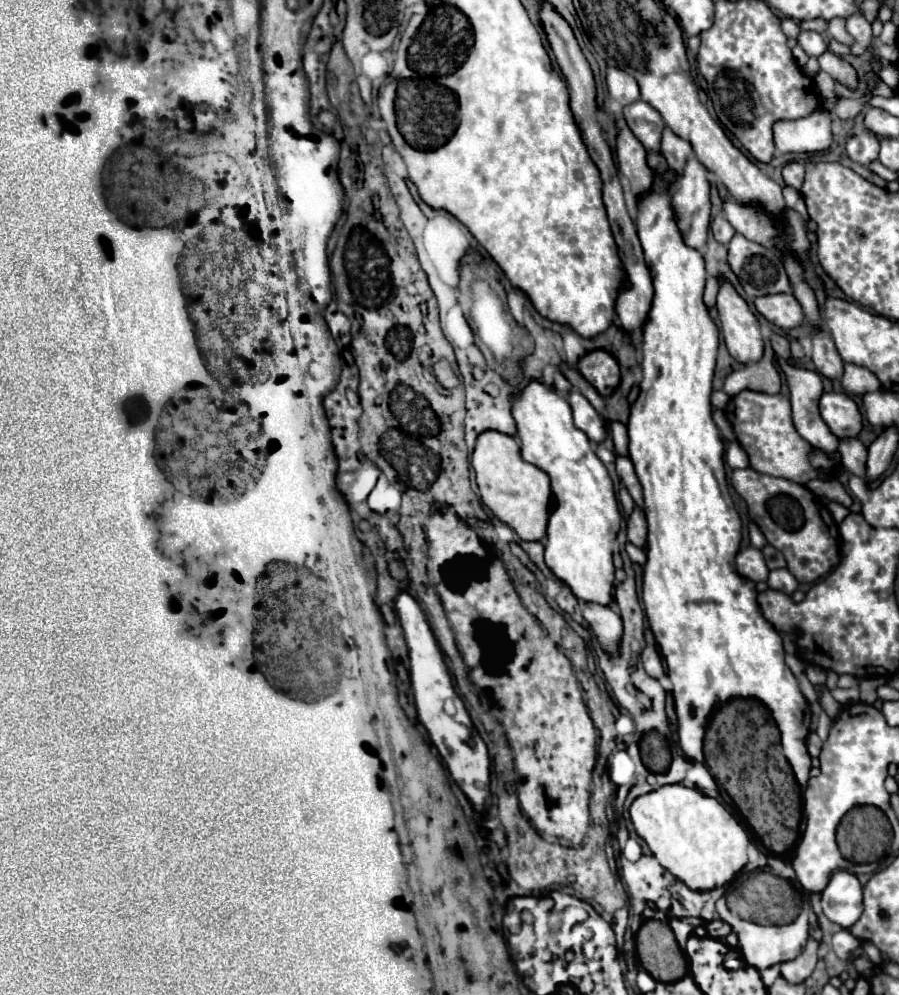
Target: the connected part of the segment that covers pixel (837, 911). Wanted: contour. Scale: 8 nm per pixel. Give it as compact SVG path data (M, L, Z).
M834 873L822 891L824 915L840 927L852 927L862 913L862 885L852 873Z

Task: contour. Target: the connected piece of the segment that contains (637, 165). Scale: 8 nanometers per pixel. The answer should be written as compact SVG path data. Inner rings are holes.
M622 117L616 119L616 127L618 127L618 137L616 137L618 169L624 177L628 177L634 195L644 193L652 187L652 181L654 181L654 175L646 163L646 149L636 139L636 135L628 129Z

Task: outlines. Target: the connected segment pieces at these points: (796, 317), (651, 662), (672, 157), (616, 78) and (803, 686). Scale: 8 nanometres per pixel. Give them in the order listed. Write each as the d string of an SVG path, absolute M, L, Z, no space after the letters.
M788 293L756 297L754 305L770 323L774 323L780 329L792 329L802 325L804 321L800 303L796 301L794 295L788 295Z
M646 629L646 647L642 651L642 665L644 665L644 669L646 669L648 675L652 675L656 679L664 677L662 659L660 659L660 653L656 649L656 641L654 641L654 635L652 635L650 629Z
M668 127L662 133L662 153L670 165L670 169L680 177L684 173L686 159L692 155L692 145L672 133Z
M608 67L606 85L610 97L620 105L628 105L640 99L640 87L636 85L636 79L618 67Z
M800 675L800 677L798 677L798 683L800 683L800 691L802 691L802 695L808 699L808 703L814 703L814 701L818 699L818 695L816 695L816 691L814 691L814 685L808 681L808 677L806 677L806 675Z

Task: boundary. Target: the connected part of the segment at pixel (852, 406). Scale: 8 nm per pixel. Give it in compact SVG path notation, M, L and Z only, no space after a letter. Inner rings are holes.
M824 393L820 415L838 439L858 439L864 429L860 407L844 393Z

